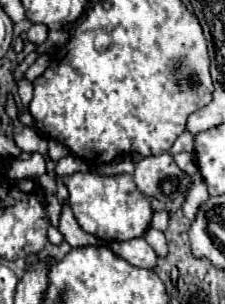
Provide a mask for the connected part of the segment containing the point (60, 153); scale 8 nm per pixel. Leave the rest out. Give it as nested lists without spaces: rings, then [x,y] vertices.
[[[48,140],[48,156],[50,156],[52,160],[64,158],[66,154],[70,154],[70,150],[68,150],[64,144],[60,144],[58,140]]]

